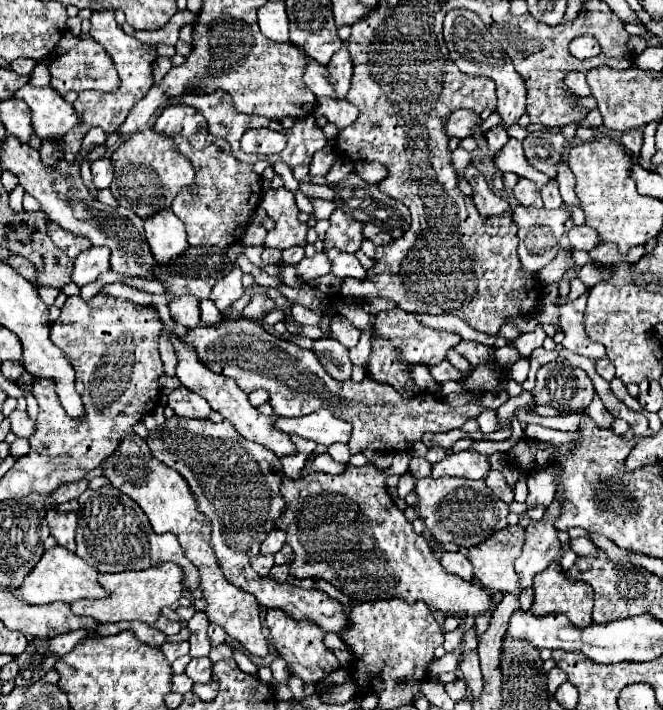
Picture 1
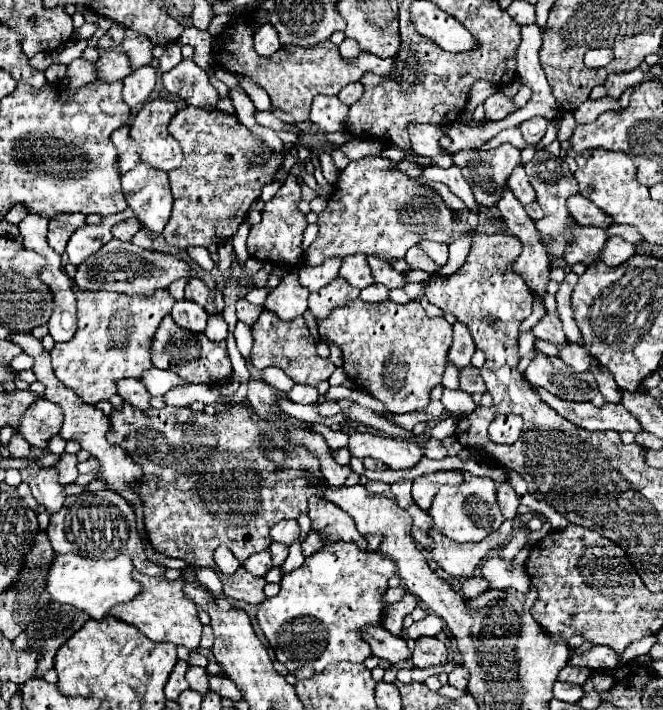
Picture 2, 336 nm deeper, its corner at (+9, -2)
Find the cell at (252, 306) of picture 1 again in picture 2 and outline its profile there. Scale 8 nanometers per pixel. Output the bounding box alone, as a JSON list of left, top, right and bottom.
[252,310,336,386]

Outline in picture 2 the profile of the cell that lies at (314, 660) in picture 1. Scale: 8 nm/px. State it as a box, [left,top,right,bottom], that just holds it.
[256,542,396,680]

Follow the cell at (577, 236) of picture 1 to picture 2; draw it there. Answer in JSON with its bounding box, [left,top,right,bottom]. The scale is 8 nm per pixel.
[602,236,636,266]

